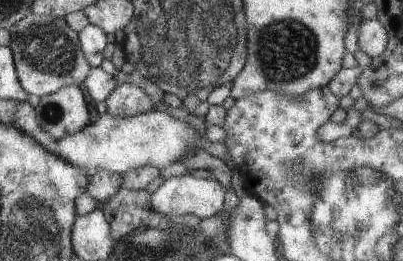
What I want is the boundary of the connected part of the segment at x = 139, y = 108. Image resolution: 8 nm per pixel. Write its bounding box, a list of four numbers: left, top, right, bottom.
[105,84,155,118]

